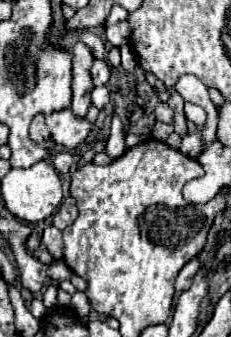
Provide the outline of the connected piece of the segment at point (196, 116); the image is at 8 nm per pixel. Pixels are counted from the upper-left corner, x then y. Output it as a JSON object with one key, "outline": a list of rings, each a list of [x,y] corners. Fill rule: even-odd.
{"outline":[[[185,102],[185,116],[187,116],[187,120],[191,120],[191,122],[193,122],[193,124],[197,124],[197,126],[203,126],[203,124],[205,124],[205,120],[207,120],[205,110],[203,110],[201,106],[189,104],[189,102]]]}

